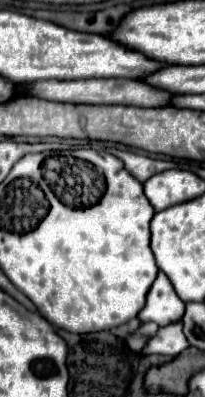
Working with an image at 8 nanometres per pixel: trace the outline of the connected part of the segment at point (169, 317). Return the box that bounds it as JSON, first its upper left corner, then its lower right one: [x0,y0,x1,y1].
[138,272,184,328]

